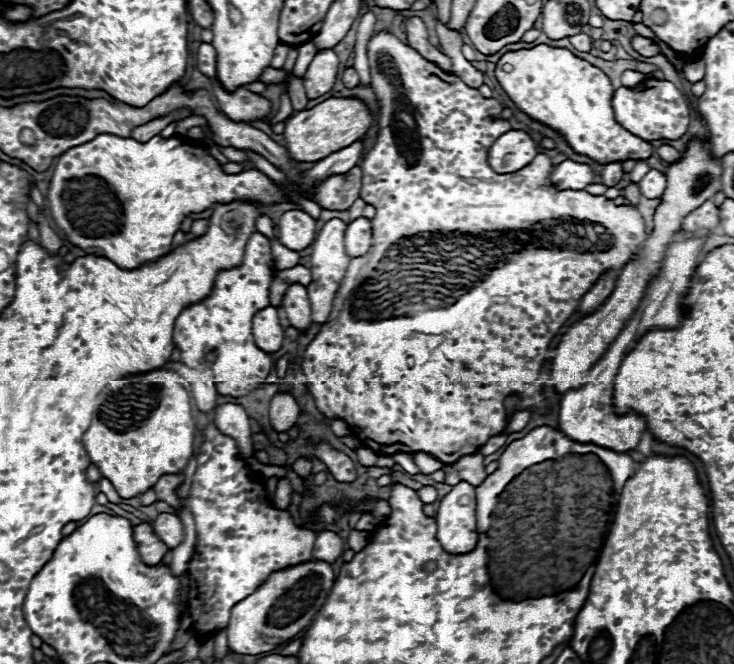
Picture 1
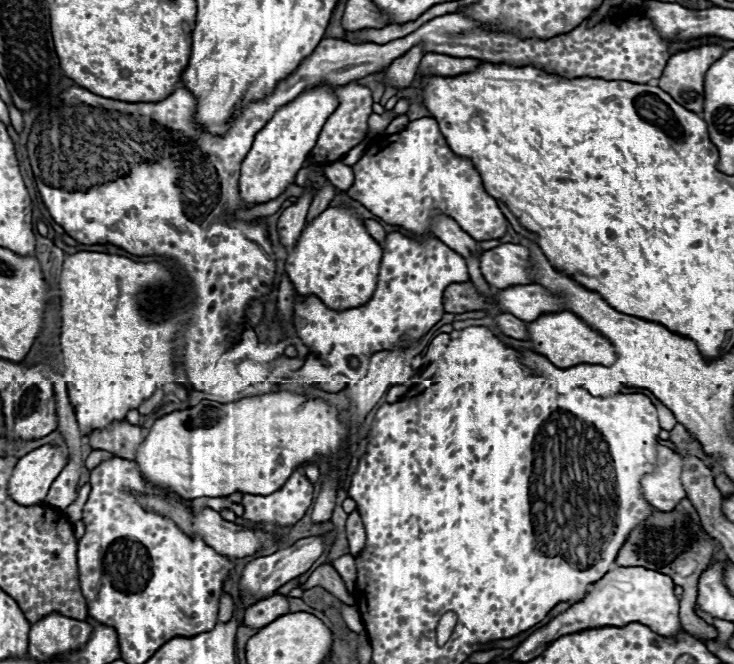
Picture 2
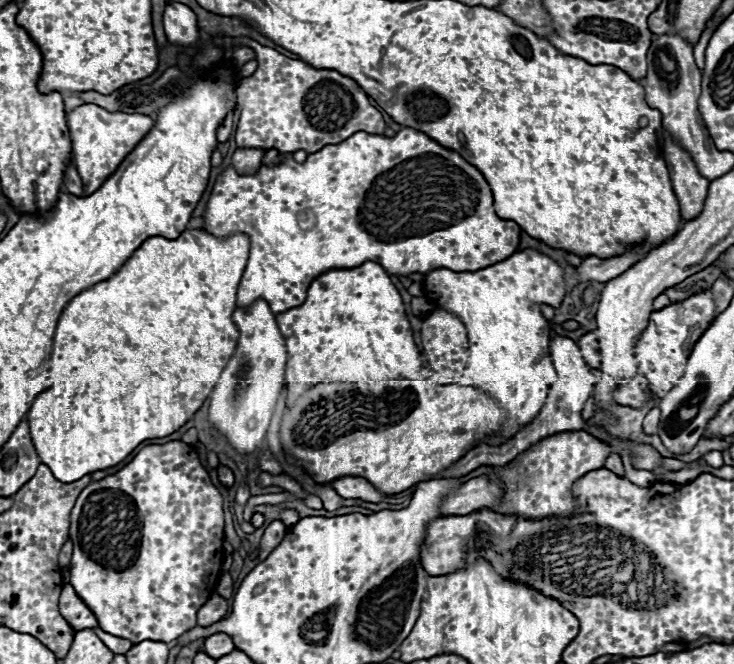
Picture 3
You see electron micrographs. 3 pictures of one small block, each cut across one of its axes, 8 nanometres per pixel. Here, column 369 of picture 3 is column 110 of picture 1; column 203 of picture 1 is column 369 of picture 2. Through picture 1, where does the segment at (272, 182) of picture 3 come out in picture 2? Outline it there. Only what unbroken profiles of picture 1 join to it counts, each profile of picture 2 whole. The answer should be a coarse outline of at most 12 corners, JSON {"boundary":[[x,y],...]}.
{"boundary":[[434,118],[368,144],[350,198],[428,236],[438,214],[478,242],[508,220]]}

